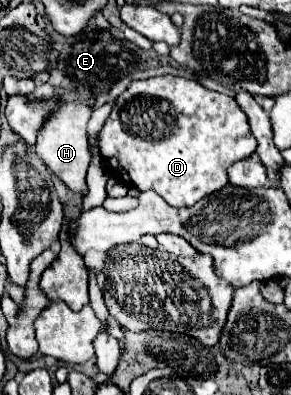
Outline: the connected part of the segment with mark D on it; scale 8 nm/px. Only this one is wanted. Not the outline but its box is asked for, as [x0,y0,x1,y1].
[100,74,256,206]

